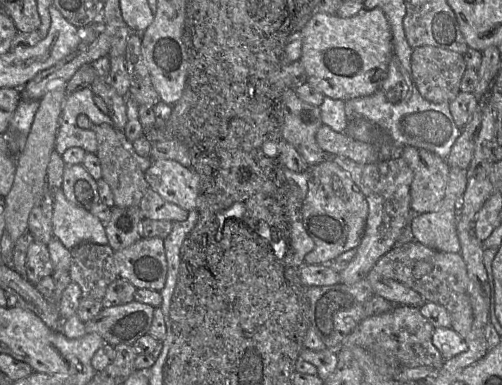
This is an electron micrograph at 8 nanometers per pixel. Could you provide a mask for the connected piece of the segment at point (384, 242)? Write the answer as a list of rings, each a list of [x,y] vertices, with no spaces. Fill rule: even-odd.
[[[400,155],[388,161],[374,164],[359,164],[340,156],[331,157],[333,162],[344,170],[358,186],[368,203],[368,216],[364,234],[353,259],[340,273],[340,283],[352,285],[363,279],[376,262],[396,245],[405,227],[410,222],[413,172]]]

